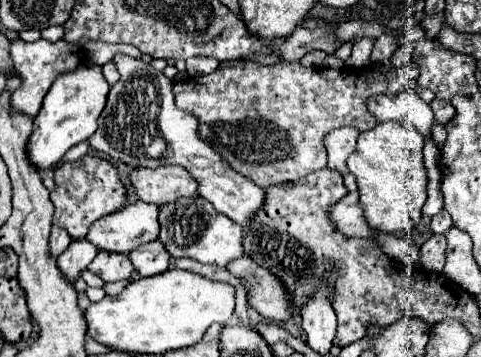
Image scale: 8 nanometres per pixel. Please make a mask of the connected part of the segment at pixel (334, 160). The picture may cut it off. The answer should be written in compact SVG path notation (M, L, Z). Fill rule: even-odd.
M341 126L341 128L335 128L335 132L329 132L325 136L325 148L329 152L327 166L341 172L343 176L349 174L347 158L351 152L355 152L357 138L359 138L359 130L353 126Z

